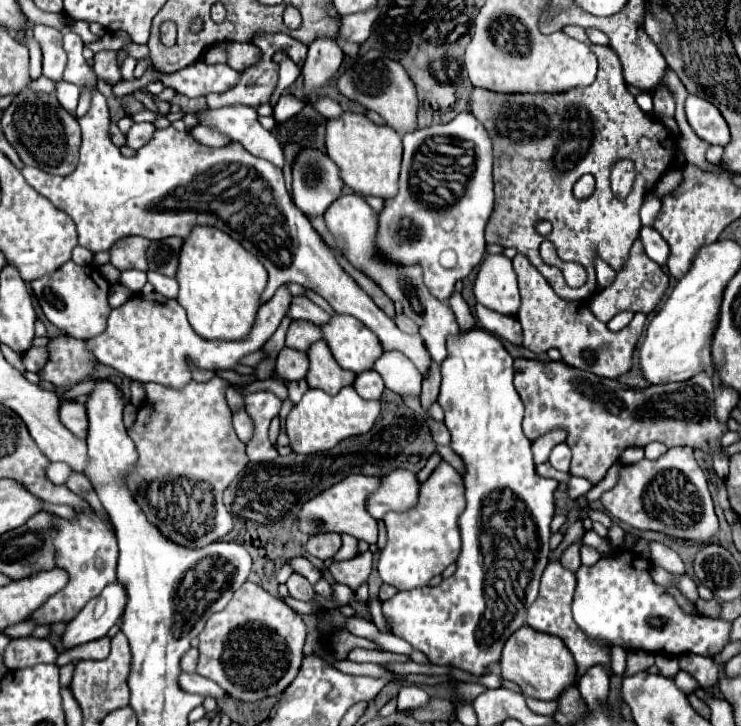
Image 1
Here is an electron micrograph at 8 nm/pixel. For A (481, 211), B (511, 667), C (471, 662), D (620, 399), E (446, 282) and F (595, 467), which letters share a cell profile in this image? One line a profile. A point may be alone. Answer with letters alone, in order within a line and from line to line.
A E
B
C
D F

